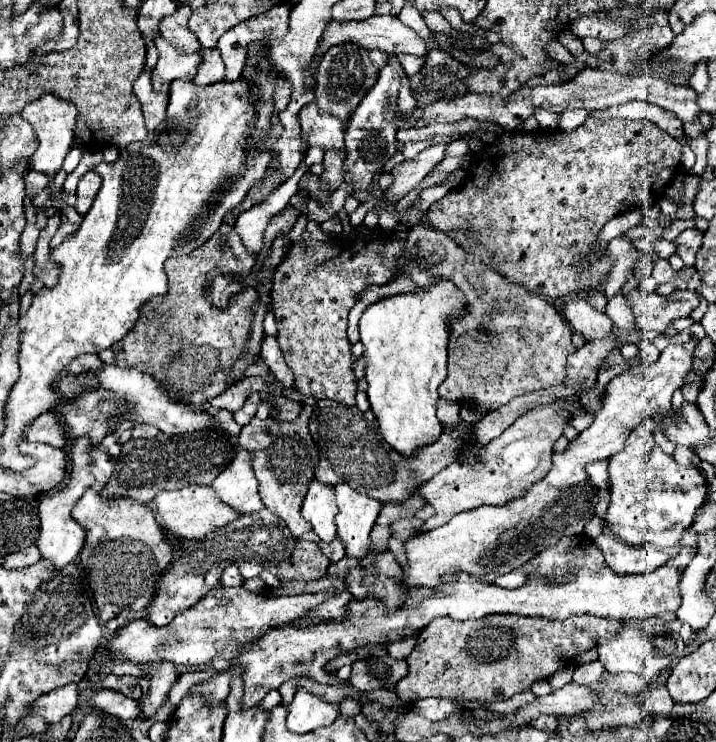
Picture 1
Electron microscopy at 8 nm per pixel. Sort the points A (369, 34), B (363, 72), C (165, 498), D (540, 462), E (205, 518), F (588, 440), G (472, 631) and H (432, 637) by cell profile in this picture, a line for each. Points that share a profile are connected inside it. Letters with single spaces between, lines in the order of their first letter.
A
B
C E
D
F
G H

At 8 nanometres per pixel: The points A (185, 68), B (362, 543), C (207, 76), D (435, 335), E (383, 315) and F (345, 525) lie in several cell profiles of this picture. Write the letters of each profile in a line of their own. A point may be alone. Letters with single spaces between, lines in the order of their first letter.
A
B F
C
D E

